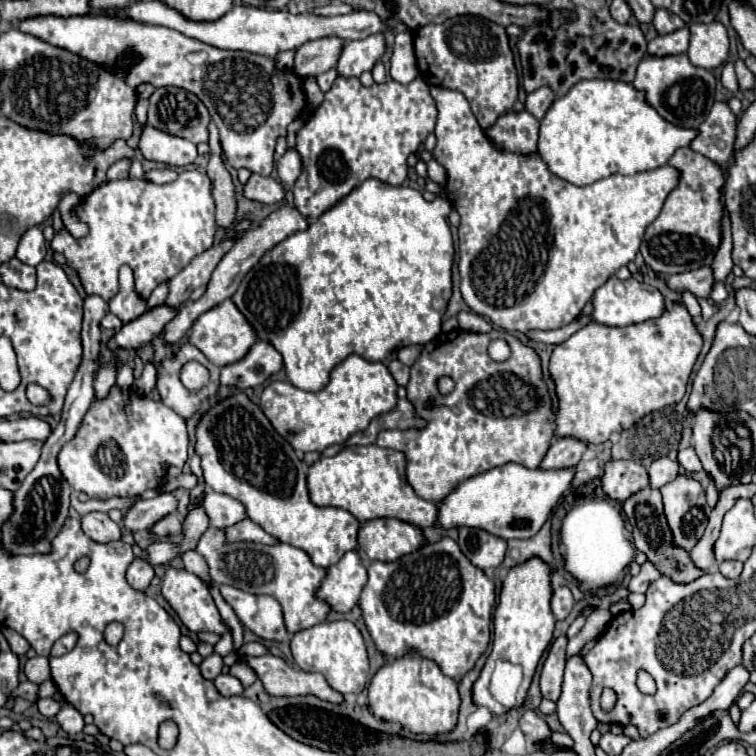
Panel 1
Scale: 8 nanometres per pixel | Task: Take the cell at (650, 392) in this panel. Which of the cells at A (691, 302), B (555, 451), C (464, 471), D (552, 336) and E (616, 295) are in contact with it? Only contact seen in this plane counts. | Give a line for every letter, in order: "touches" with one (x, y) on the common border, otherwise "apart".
A: touches (690, 315)
B: touches (573, 438)
C: touches (553, 425)
D: touches (573, 333)
E: touches (629, 324)

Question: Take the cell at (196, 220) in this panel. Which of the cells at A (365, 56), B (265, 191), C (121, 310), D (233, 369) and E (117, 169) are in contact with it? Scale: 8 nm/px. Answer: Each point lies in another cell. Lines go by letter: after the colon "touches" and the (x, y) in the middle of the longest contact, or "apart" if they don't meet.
A: apart
B: apart
C: touches (133, 280)
D: apart
E: touches (117, 179)

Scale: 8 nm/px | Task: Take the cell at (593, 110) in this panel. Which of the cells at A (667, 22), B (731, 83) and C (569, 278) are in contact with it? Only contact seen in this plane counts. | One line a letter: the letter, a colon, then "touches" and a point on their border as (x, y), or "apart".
A: apart
B: apart
C: touches (596, 180)

